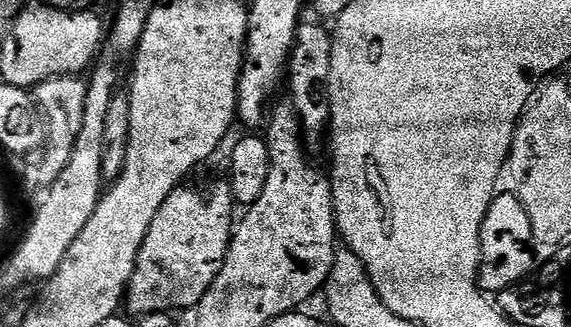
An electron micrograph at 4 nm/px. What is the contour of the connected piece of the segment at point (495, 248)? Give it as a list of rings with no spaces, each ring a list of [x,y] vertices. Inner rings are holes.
[[[500,192],[489,204],[488,215],[484,219],[478,240],[475,283],[482,294],[498,294],[502,288],[516,286],[528,275],[535,263],[535,240],[531,221],[526,215],[517,215],[520,202],[515,202],[514,192]]]

